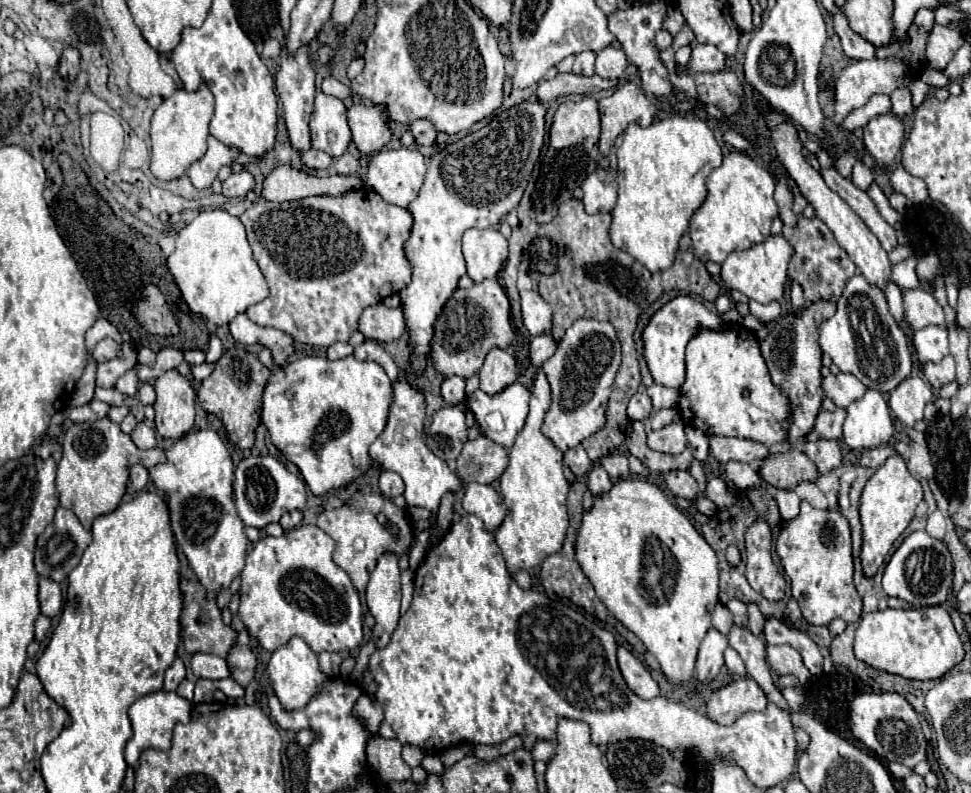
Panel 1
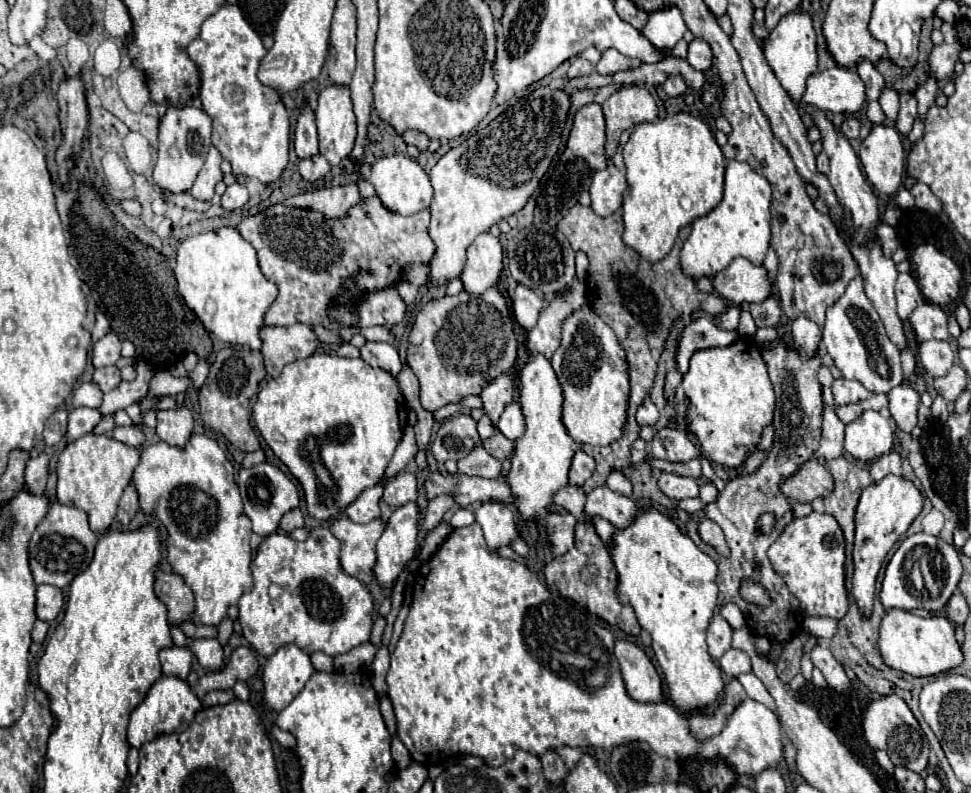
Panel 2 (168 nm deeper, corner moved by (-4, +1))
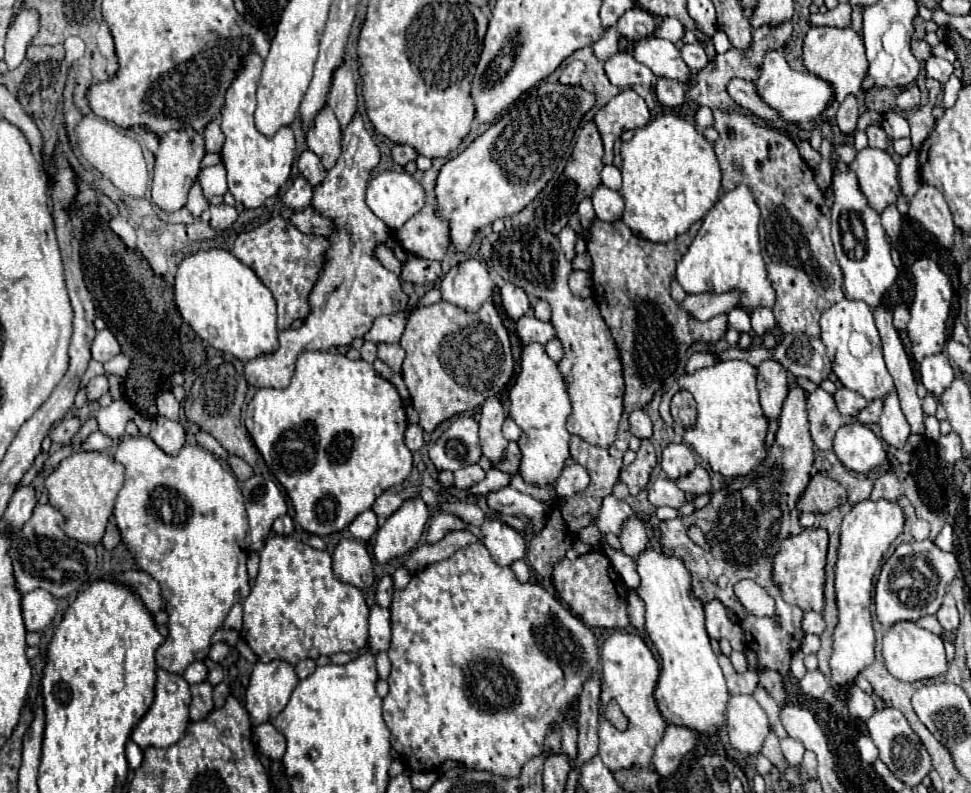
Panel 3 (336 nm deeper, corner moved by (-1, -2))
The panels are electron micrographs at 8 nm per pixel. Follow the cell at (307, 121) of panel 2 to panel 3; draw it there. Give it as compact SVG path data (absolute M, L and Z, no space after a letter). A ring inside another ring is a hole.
M304 150L298 158L298 170L300 174L312 184L312 186L318 186L322 180L324 180L324 174L326 174L326 168L322 166L320 158L316 154L312 154L312 150Z

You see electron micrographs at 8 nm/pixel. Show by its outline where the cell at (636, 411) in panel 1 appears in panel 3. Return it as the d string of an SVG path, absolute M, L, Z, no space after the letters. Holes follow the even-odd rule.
M634 410L630 414L630 432L638 438L650 438L652 436L652 420L644 410Z

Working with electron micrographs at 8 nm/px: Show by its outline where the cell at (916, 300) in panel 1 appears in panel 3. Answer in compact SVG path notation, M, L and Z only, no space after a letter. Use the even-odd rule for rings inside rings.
M920 258L912 264L914 274L914 304L910 306L910 322L908 322L908 336L912 342L912 356L916 362L920 362L924 356L938 354L944 350L946 344L946 320L950 314L952 304L952 282L950 278L940 270L940 266L930 258Z

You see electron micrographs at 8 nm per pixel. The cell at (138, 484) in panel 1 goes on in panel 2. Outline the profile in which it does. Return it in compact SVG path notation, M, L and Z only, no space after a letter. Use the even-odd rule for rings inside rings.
M129 485L119 501L119 511L117 511L117 521L121 525L129 525L129 521L135 517L139 505L137 505L137 491Z

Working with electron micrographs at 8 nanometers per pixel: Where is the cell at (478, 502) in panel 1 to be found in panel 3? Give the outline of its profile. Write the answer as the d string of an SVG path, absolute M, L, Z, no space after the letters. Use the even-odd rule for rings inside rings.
M486 518L480 530L482 530L482 544L488 548L496 564L510 566L514 560L524 558L526 542L512 526L504 524L498 518Z

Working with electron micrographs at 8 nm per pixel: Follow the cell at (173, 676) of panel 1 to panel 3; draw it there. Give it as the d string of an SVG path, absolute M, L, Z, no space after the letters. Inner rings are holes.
M136 436L136 438L122 438L116 452L114 452L114 458L116 462L124 464L126 468L126 474L124 474L124 486L118 494L118 500L116 500L116 506L114 506L114 520L122 532L122 540L136 552L136 562L138 566L148 572L152 578L158 580L160 588L162 588L162 596L164 596L164 602L166 602L166 612L170 616L170 622L168 622L168 628L170 628L170 634L166 638L166 642L156 650L156 664L158 668L162 670L168 670L172 674L182 674L192 662L198 662L198 660L204 660L208 656L208 642L212 638L212 634L222 626L222 622L226 620L230 608L236 604L236 602L244 602L244 598L248 598L250 594L250 578L248 578L248 572L246 572L246 532L248 532L248 518L246 518L246 508L244 508L244 498L242 498L242 492L240 492L240 486L236 482L236 478L220 464L220 460L204 450L202 446L184 446L178 456L170 456L166 454L164 450L160 450L152 438L148 436Z

